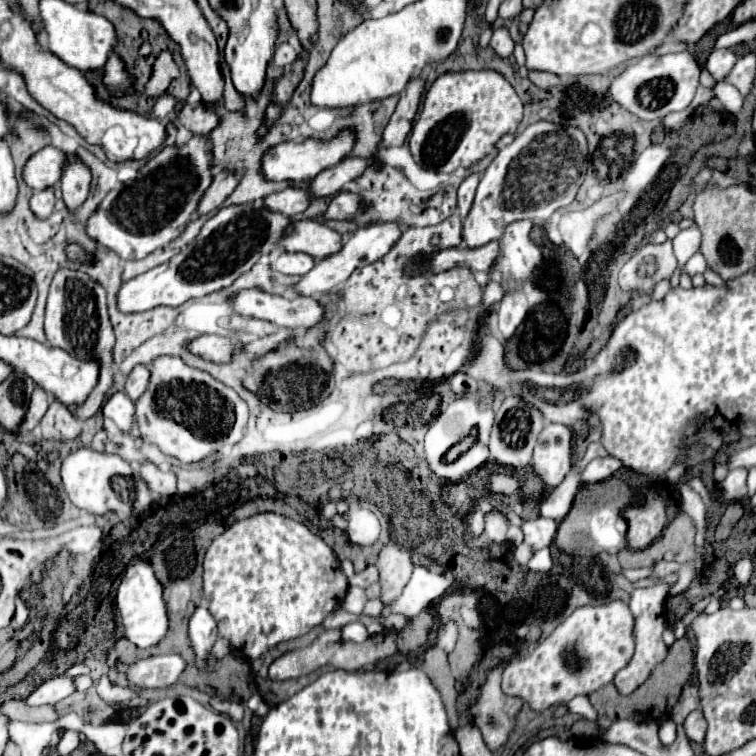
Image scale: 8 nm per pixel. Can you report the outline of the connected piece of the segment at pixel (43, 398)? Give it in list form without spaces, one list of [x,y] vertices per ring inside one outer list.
[[[36,387],[34,393],[32,393],[32,401],[30,401],[30,409],[28,409],[28,413],[26,413],[26,419],[24,419],[24,423],[20,425],[20,431],[24,431],[24,429],[34,429],[34,427],[40,423],[40,419],[44,417],[44,413],[46,413],[46,409],[48,409],[48,403],[50,403],[48,393],[42,391],[42,387]]]

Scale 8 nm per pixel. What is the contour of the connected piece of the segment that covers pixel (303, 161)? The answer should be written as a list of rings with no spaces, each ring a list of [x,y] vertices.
[[[342,129],[334,139],[330,141],[322,141],[322,139],[304,139],[300,143],[296,141],[286,141],[286,143],[280,143],[276,147],[272,147],[264,159],[262,159],[262,173],[266,179],[272,179],[272,181],[310,181],[314,179],[320,171],[340,163],[344,157],[350,155],[352,147],[354,147],[354,131],[350,129]]]

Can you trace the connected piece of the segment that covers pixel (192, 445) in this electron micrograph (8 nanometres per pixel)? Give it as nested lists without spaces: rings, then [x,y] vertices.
[[[158,357],[146,393],[136,401],[136,433],[182,463],[198,463],[218,453],[222,445],[236,445],[248,423],[248,405],[210,373],[188,367],[180,357]]]

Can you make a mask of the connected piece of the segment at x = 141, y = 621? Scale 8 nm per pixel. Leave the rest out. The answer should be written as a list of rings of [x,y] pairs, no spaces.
[[[136,559],[124,569],[124,575],[116,593],[116,609],[122,617],[126,639],[132,641],[134,645],[152,647],[164,639],[168,631],[168,617],[166,617],[166,603],[162,599],[162,585],[154,577],[154,571],[146,561]]]

